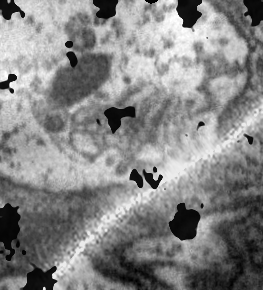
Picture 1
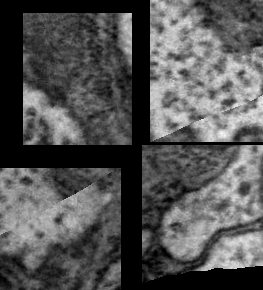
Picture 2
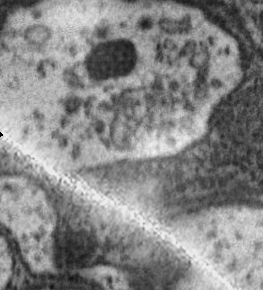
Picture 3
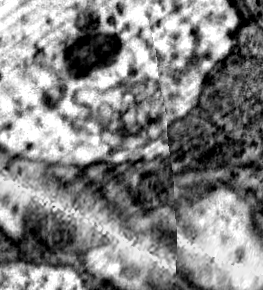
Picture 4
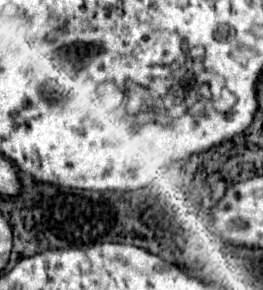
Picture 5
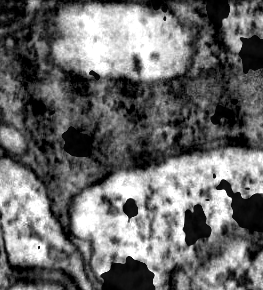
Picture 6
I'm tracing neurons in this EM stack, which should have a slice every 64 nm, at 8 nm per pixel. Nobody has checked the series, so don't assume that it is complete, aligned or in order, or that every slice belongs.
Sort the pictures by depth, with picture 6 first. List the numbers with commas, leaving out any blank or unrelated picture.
6, 2, 3, 4, 1, 5

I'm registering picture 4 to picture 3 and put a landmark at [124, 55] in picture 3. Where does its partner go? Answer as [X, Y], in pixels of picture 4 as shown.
[110, 46]

